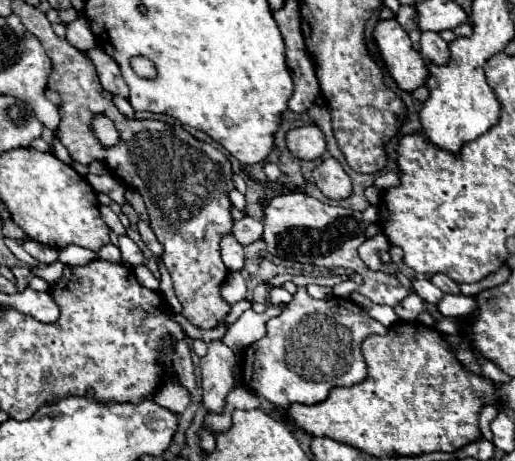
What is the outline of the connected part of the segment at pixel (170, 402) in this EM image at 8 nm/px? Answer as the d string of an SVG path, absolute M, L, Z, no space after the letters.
M165 380L165 384L161 384L159 392L155 394L155 402L175 414L181 414L189 406L189 398L191 394L185 392L185 388L177 384L177 380Z

